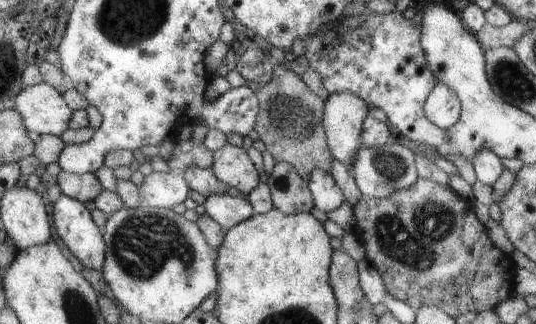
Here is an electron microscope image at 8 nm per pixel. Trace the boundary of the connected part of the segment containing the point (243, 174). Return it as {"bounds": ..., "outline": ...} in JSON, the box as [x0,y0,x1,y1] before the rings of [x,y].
{"bounds":[211,143,258,195],"outline":[[[228,143],[213,153],[211,169],[218,181],[246,195],[258,185],[258,176],[246,150]]]}

